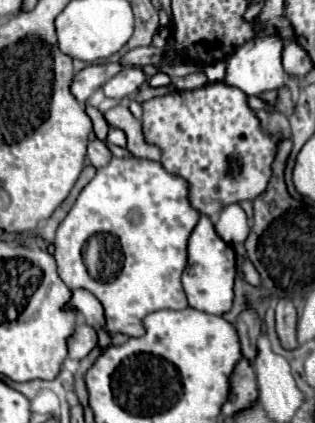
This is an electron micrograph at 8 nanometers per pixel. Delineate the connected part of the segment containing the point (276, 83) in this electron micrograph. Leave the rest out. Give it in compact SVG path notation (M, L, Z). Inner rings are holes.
M278 35L258 37L254 41L236 47L236 51L228 57L228 71L224 83L236 85L246 95L256 95L256 97L260 97L266 91L280 89L286 83L286 73L282 69L282 47L284 41Z

